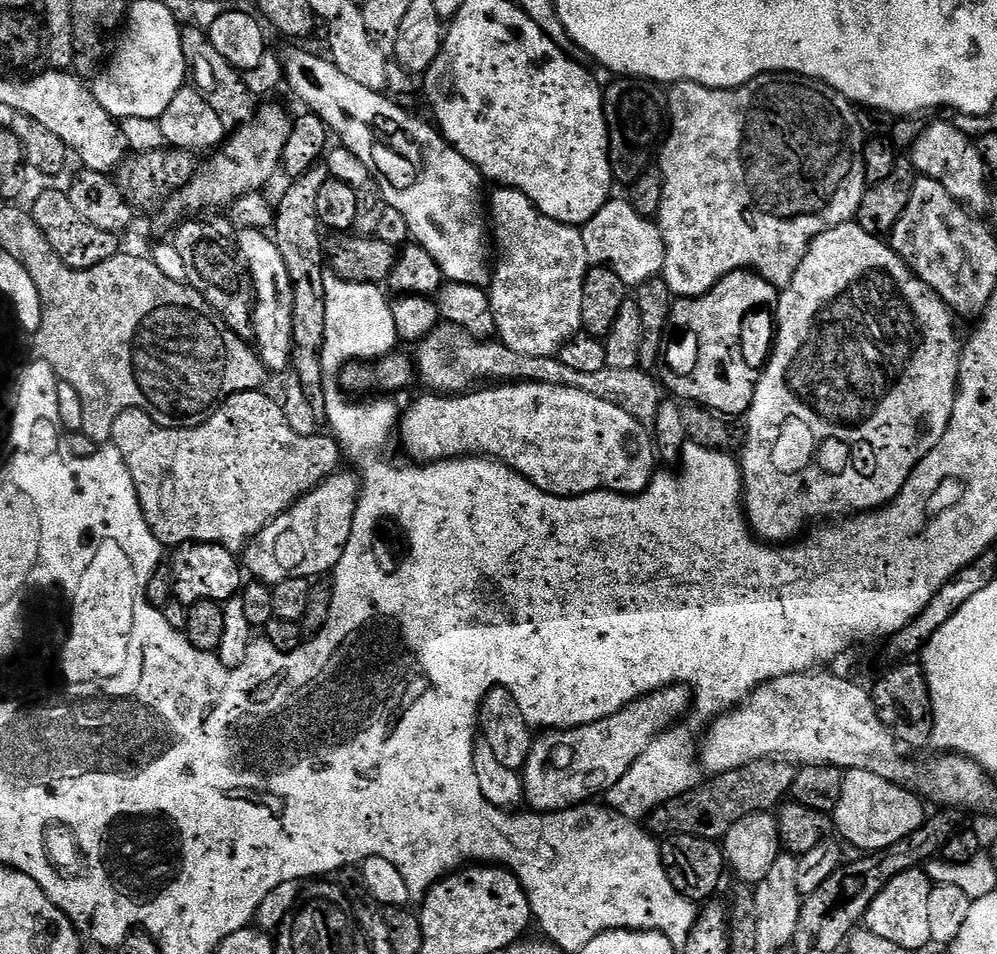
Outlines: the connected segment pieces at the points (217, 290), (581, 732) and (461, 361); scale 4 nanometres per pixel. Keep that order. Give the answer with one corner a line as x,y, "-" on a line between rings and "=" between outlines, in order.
188,218
175,229
174,243
182,262
186,265
186,281
194,290
204,293
206,302
223,320
234,334
245,338
253,335
252,309
256,303
256,291
252,285
252,275
240,259
237,245
232,244
212,224
203,224
203,219
=
671,684
593,724
548,730
537,735
532,742
530,758
522,769
525,801
539,813
561,812
563,808
575,808
591,801
599,792
607,794
627,774
630,766
638,762
658,733
675,725
679,721
676,719
693,702
694,693
687,684
=
441,322
426,338
415,345
416,356
414,355
414,367
418,373
419,383
424,383
425,389
436,394
463,394
485,382
527,382
529,384
557,384
566,386
574,390
586,390
586,394
594,394
594,398
602,398
602,402
610,402
610,406
618,406
618,410
626,410
635,420
641,422
651,422
656,419
658,406
662,399
662,384
659,379
652,377
651,371
641,367
630,370
614,370
606,367
595,371
594,374
578,374
578,370
573,370
571,366
566,366
556,356
546,358
530,358
526,354
514,354
504,344
495,339
479,340
474,338
474,334
466,334
462,326
454,326

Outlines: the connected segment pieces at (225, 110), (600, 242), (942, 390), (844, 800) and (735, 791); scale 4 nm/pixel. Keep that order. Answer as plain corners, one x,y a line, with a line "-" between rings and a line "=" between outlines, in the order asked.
188,26
181,31
180,37
191,87
200,91
206,102
210,102
214,114
218,114
225,129
235,130
251,120
256,115
257,101
246,88
243,75
232,68
230,62
218,54
218,50
214,50
214,42
210,42
207,31
197,26
=
624,198
609,199
607,204
583,225
586,254
596,266
607,266
622,278
622,282
635,286
647,280
657,279
664,271
666,246
655,219
638,214
634,206
=
855,222
831,228
814,238
810,250
806,250
806,258
802,258
802,266
798,266
794,278
780,293
776,323
778,327
772,355
760,374
754,402
746,413
748,428
746,424
746,435
738,452
738,463
740,473
744,475
745,494
742,504
746,509
748,527
761,541
773,546
784,546
795,541
809,527
808,520
820,519
820,522
824,522
829,518
851,518
857,514
874,512
889,504
900,493
902,486
906,486
916,464
922,462
922,458
926,458
926,454
930,454
934,446
938,446
942,434
946,434
950,426
956,390
960,387
962,336
960,340
956,333
958,317
946,306
946,302
942,302
942,298
938,298
938,294
934,294
934,290
930,290
926,282
919,280
902,257
881,237
866,234
866,230
862,230
=
848,770
844,772
842,798
838,798
834,813
834,828
854,847
864,848
860,850
871,854
897,844
918,830
926,819
923,806
921,797
915,791
886,782
886,778
878,778
878,774
870,774
866,770
=
755,760
738,770
713,775
686,794
658,806
647,817
647,827
660,838
697,836
703,840
723,841
734,822
755,812
775,809
791,793
797,771
797,765
791,760

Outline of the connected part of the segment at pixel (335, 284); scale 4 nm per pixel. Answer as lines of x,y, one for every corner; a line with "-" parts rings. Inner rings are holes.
326,275
326,332
322,350
322,366
325,373
336,374
346,364
375,362
381,356
397,351
391,303
385,289
379,284
355,284
341,276

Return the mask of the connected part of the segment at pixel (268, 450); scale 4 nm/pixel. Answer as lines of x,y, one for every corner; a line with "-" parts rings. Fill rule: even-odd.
257,390
254,392
239,392
227,400
223,406
218,409
206,422
202,422
197,428
163,428
150,418
142,410
126,410
114,418
114,430
112,431
111,443
116,445
116,449
122,454
126,466
136,483
136,489
140,495
140,505
144,511
142,520
150,531
156,535
157,541
162,545
172,544
179,546
181,544
220,544
226,550
234,554
243,553
248,547
252,537
257,536
262,529
274,518
278,518
286,511
291,504
301,500
308,492
313,492
323,480
329,480
331,476
341,471
342,453
340,444
337,443
335,436
331,434
317,434
315,436
303,436
297,434
290,427
290,422
286,422
284,405
279,399
271,400
267,396
267,391

